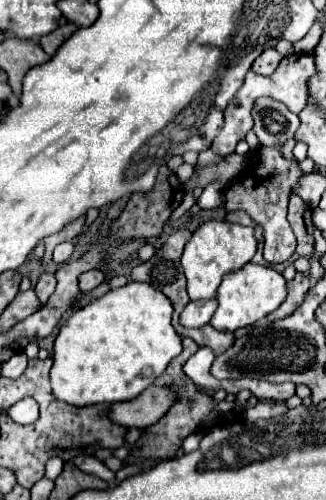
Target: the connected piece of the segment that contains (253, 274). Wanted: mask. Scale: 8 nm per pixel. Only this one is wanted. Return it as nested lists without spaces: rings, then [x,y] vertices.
[[[246,264],[244,268],[230,272],[224,276],[220,288],[218,288],[218,310],[212,316],[212,326],[216,330],[228,330],[234,332],[244,326],[252,326],[260,318],[274,312],[286,298],[286,280],[280,272],[276,272],[270,266],[258,266],[258,264]]]

